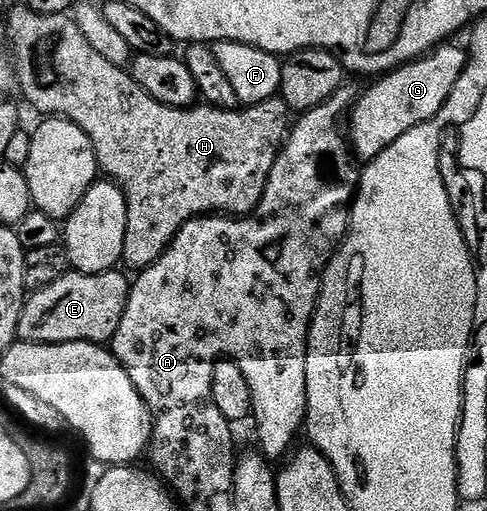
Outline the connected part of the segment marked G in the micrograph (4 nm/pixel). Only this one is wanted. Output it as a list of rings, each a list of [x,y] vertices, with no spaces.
[[[447,41],[405,66],[387,71],[385,75],[375,78],[371,82],[374,84],[363,95],[361,92],[355,98],[354,106],[348,112],[348,142],[359,160],[369,161],[380,157],[380,153],[384,153],[388,145],[400,141],[408,129],[416,129],[416,125],[432,121],[432,117],[444,109],[444,101],[448,101],[452,89],[456,89],[456,81],[462,76],[468,62],[467,52],[452,44]]]

